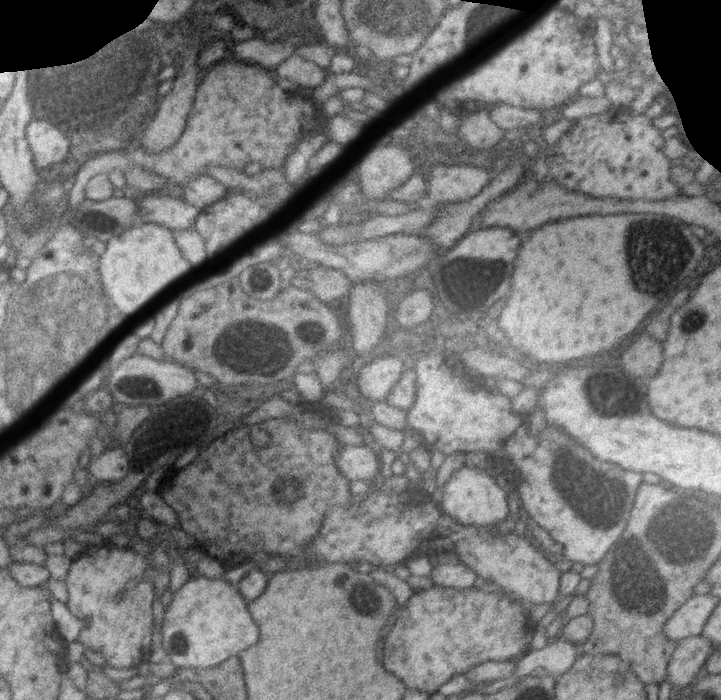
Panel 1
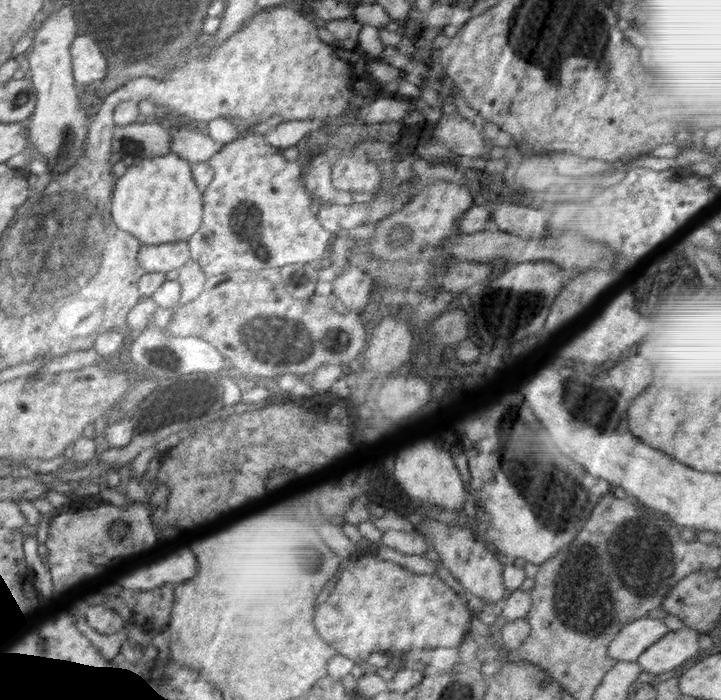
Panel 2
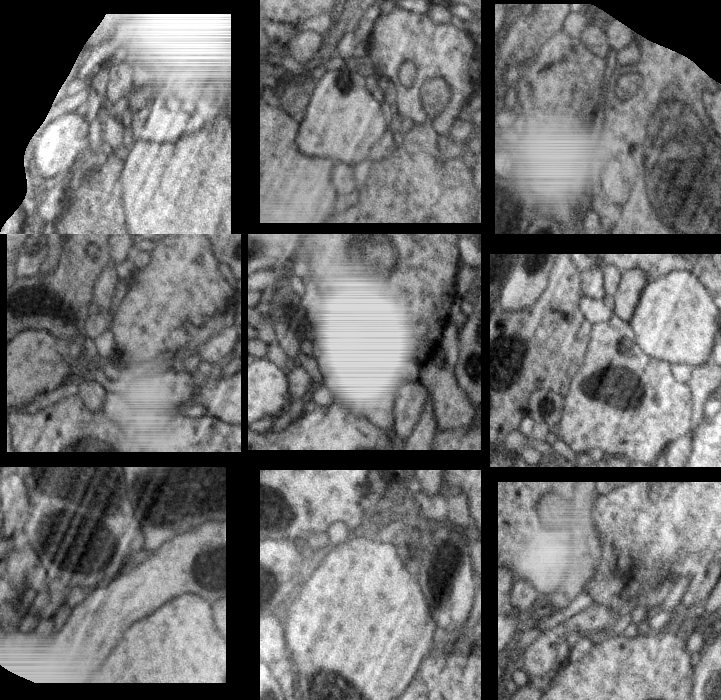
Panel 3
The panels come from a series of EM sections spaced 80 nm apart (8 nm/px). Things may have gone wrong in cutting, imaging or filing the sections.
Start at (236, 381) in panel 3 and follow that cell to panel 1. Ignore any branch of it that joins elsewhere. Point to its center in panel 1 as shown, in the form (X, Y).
(471, 496)

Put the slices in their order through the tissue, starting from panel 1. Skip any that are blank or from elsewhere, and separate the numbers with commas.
1, 2, 3

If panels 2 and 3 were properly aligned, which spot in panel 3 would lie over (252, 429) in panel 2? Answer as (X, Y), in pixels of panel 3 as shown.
(438, 256)

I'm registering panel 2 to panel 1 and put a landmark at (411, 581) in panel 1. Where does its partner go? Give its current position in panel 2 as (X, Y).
(352, 544)

